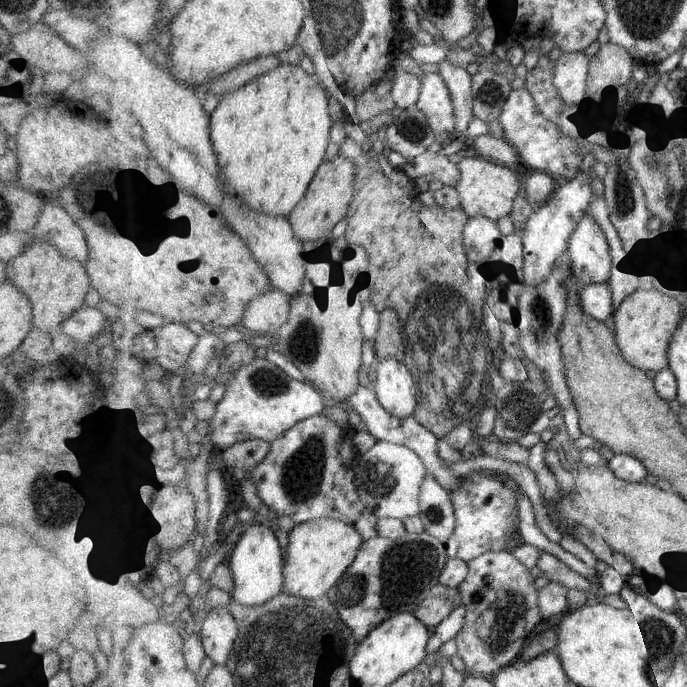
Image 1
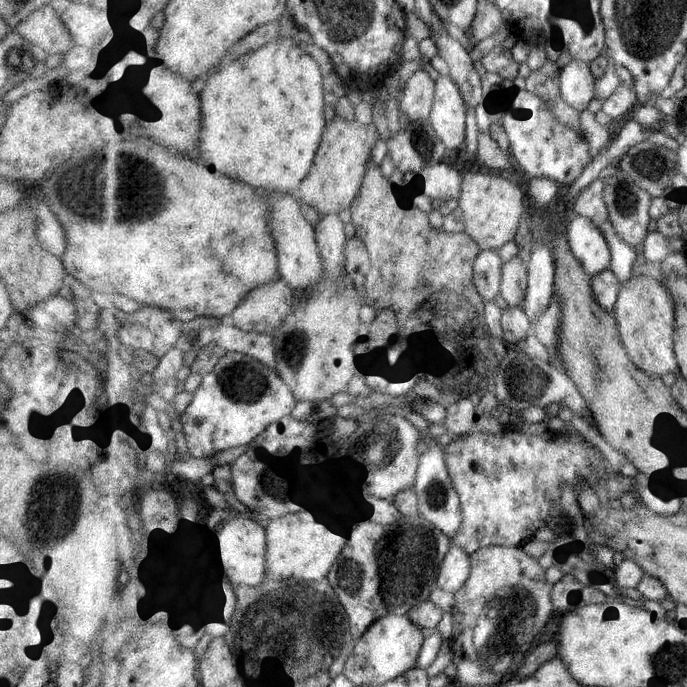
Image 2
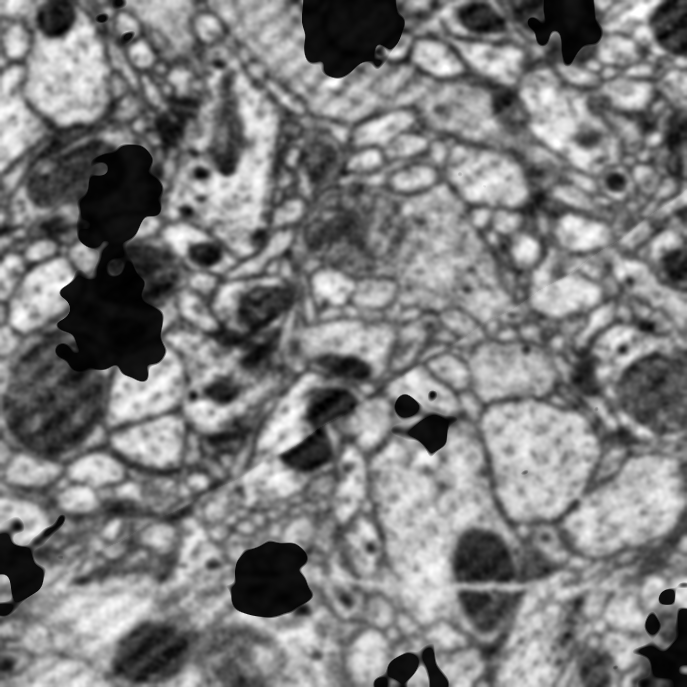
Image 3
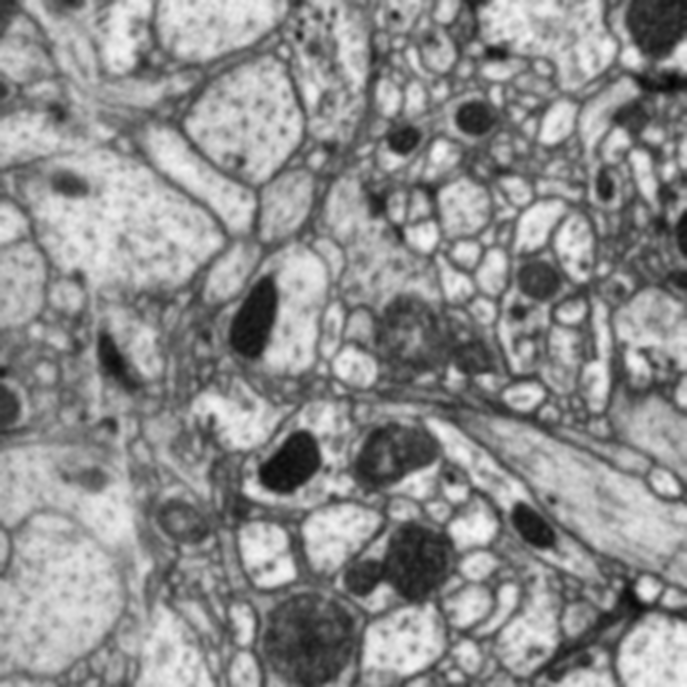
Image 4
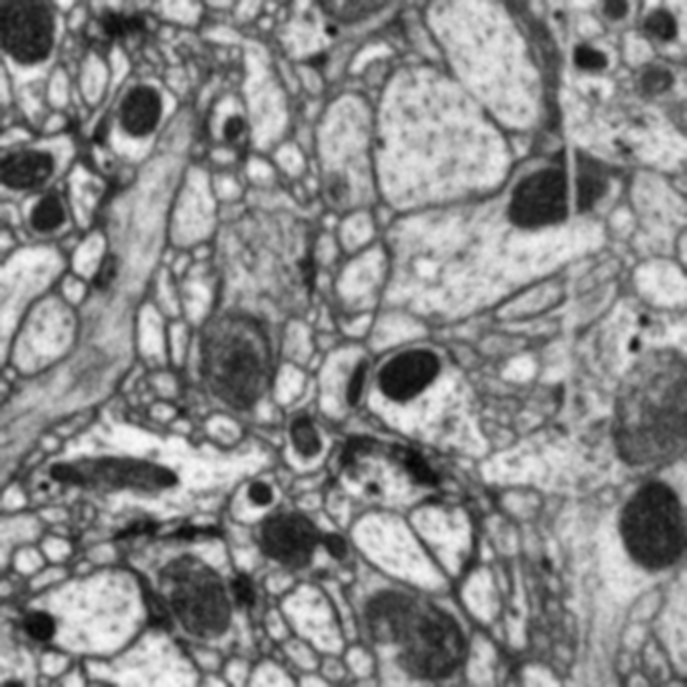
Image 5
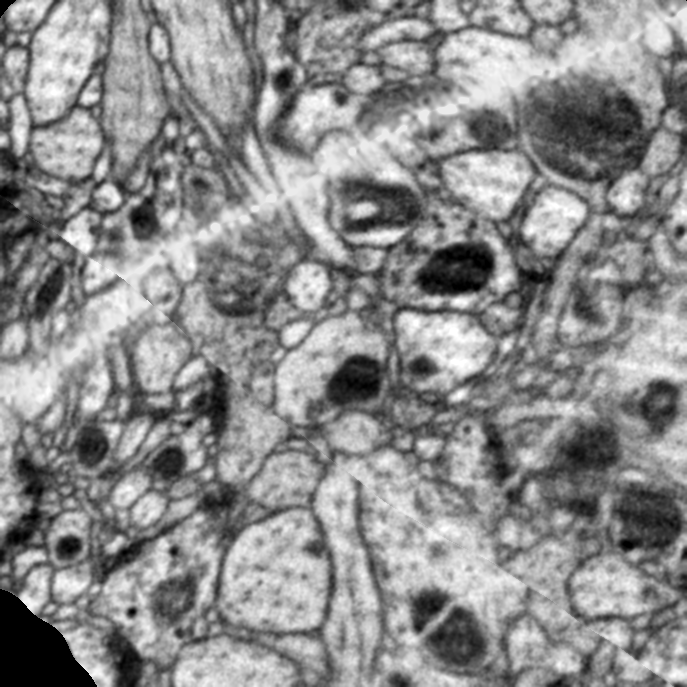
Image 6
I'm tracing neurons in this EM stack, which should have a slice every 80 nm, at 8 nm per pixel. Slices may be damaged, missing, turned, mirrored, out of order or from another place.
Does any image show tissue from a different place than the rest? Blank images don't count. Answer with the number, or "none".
none

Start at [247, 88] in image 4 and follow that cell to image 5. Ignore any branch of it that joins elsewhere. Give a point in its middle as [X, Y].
[432, 142]

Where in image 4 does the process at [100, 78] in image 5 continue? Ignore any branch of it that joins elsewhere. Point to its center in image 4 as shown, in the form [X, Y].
[560, 115]

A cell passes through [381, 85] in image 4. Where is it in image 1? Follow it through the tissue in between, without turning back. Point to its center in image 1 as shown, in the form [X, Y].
[406, 89]

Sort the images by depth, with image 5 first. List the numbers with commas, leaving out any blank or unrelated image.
5, 3, 2, 1, 6, 4

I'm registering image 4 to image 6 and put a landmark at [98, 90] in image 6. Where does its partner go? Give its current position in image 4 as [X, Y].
[686, 401]

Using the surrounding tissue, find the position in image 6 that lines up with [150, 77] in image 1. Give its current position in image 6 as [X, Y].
[336, 686]

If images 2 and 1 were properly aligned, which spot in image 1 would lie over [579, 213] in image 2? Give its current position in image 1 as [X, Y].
[584, 218]

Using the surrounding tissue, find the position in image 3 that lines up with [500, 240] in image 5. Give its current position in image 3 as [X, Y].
[445, 517]

